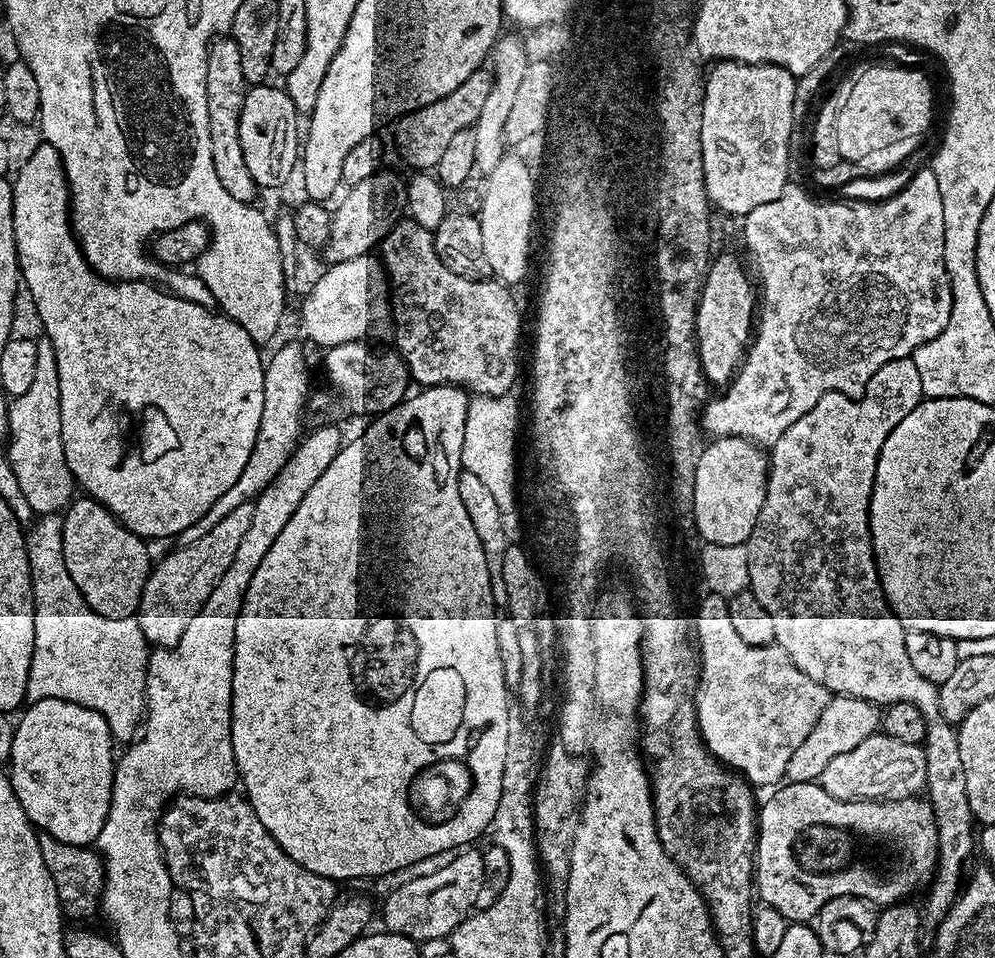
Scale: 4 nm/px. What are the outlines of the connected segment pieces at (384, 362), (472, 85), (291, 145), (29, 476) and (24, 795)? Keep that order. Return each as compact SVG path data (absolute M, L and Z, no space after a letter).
M363 340L342 342L342 346L334 346L323 353L324 372L329 386L336 391L336 404L352 416L375 418L398 406L410 392L408 367L399 352L389 350L385 356L379 356L370 345Z
M481 66L477 72L470 74L458 90L450 90L446 98L438 98L438 102L430 102L421 108L415 108L412 112L403 113L395 121L396 124L396 148L400 156L409 164L412 170L435 169L438 158L450 146L450 138L458 134L458 130L466 130L475 125L476 119L482 114L482 105L486 98L490 98L492 89L492 74L487 67Z
M265 82L249 87L246 98L242 102L242 122L239 126L239 134L242 138L242 154L246 157L246 166L254 182L261 189L280 188L292 176L292 171L298 168L298 149L302 144L302 132L296 129L298 113L294 102L290 102L287 92L283 87L271 88L271 83Z
M47 338L36 340L38 363L34 373L34 386L26 394L15 397L8 405L8 435L6 455L14 470L23 496L36 514L63 513L73 499L74 481L66 462L62 446L62 410L58 390L58 362L54 358L52 343Z
M62 698L33 700L19 716L20 721L18 718L14 724L13 750L6 771L26 818L33 828L63 844L95 845L108 817L112 801L112 775L116 772L116 760L112 756L114 741L106 718L102 718L98 710L90 710Z

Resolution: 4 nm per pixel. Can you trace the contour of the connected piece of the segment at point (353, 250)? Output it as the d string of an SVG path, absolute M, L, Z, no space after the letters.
M379 170L364 182L349 187L346 193L348 197L341 202L340 209L332 212L330 238L322 250L325 265L350 262L359 256L369 255L384 239L384 235L395 224L401 223L409 207L407 183L386 170Z

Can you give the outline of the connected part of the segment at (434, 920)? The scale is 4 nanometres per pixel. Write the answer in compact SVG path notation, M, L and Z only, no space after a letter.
M472 850L453 855L456 857L437 872L416 876L398 885L384 900L383 927L417 942L451 937L456 927L477 907L476 899L484 888L484 860L478 853L468 851Z

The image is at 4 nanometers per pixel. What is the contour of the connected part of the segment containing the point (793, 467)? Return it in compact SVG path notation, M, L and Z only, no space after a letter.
M910 358L886 362L886 366L878 369L870 378L866 391L859 398L847 396L845 392L827 392L822 394L822 398L818 398L818 402L812 409L806 414L802 414L802 418L798 418L798 422L794 422L794 426L790 426L790 430L786 430L782 434L782 438L778 438L778 442L771 445L766 498L762 502L762 510L754 522L754 530L750 534L746 547L748 549L748 557L750 558L750 578L748 579L750 589L757 596L758 602L765 607L767 614L770 614L771 621L774 622L775 643L779 644L782 650L786 650L786 654L794 662L794 666L798 666L798 670L802 670L802 674L806 674L806 678L814 678L814 682L818 682L824 688L827 688L829 693L838 696L853 696L856 699L864 700L868 697L868 688L888 688L888 696L892 696L892 704L909 704L922 714L926 725L926 751L928 753L926 782L923 787L928 791L926 799L932 805L933 814L936 815L938 850L940 851L934 877L935 883L931 885L931 888L933 887L932 893L928 896L928 912L926 908L926 916L927 919L929 916L932 922L936 922L956 901L956 897L962 887L962 881L966 876L964 863L971 858L972 851L975 853L978 848L978 832L975 827L972 829L974 817L970 810L970 798L966 798L966 769L962 766L962 753L958 751L957 729L942 714L939 687L926 682L926 678L922 678L922 674L917 674L914 666L910 663L910 658L906 655L906 638L904 637L906 625L893 612L890 605L888 605L888 599L884 596L884 588L880 585L880 574L876 570L876 557L872 555L872 535L870 534L870 522L868 521L872 487L874 486L876 467L878 466L878 458L880 457L882 446L886 442L886 438L894 430L894 426L898 426L898 422L902 422L902 418L906 418L906 414L910 414L910 410L917 408L923 399L925 397L922 394L922 378L918 375L918 366L914 366L914 362Z

